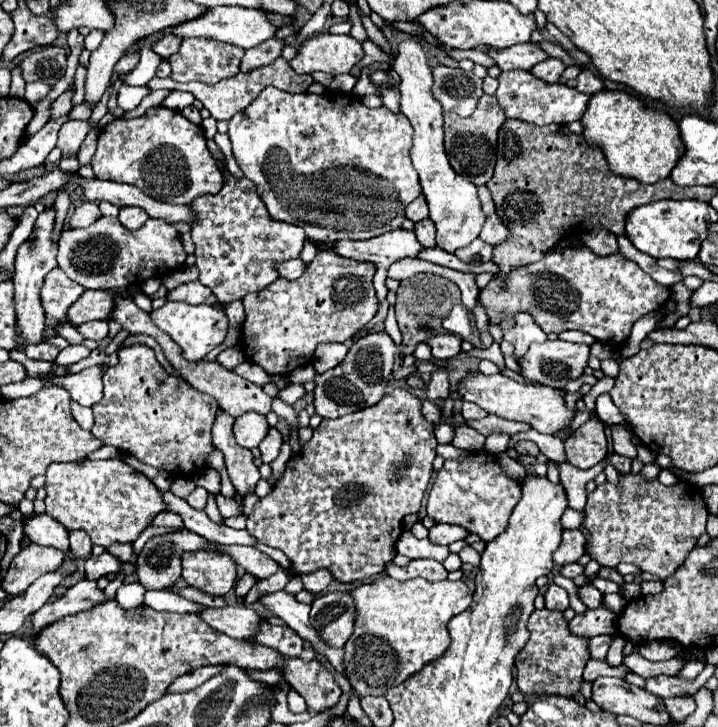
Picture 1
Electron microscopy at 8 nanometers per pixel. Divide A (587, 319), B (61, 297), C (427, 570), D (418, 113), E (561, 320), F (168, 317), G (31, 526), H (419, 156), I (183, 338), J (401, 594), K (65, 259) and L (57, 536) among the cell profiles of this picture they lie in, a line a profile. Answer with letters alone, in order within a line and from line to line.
A E
B
C
D H
F I
G L
J
K

